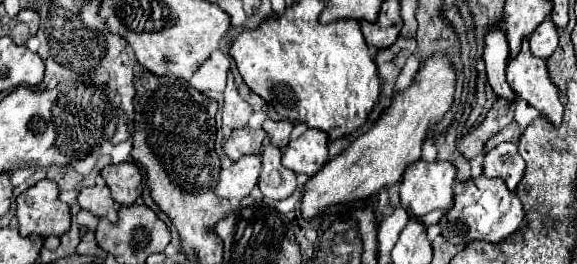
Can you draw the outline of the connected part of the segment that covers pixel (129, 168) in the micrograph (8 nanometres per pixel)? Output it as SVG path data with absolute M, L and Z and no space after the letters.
M123 162L123 164L111 164L101 170L101 176L105 184L111 190L111 196L117 204L131 206L143 190L143 178L135 162Z

